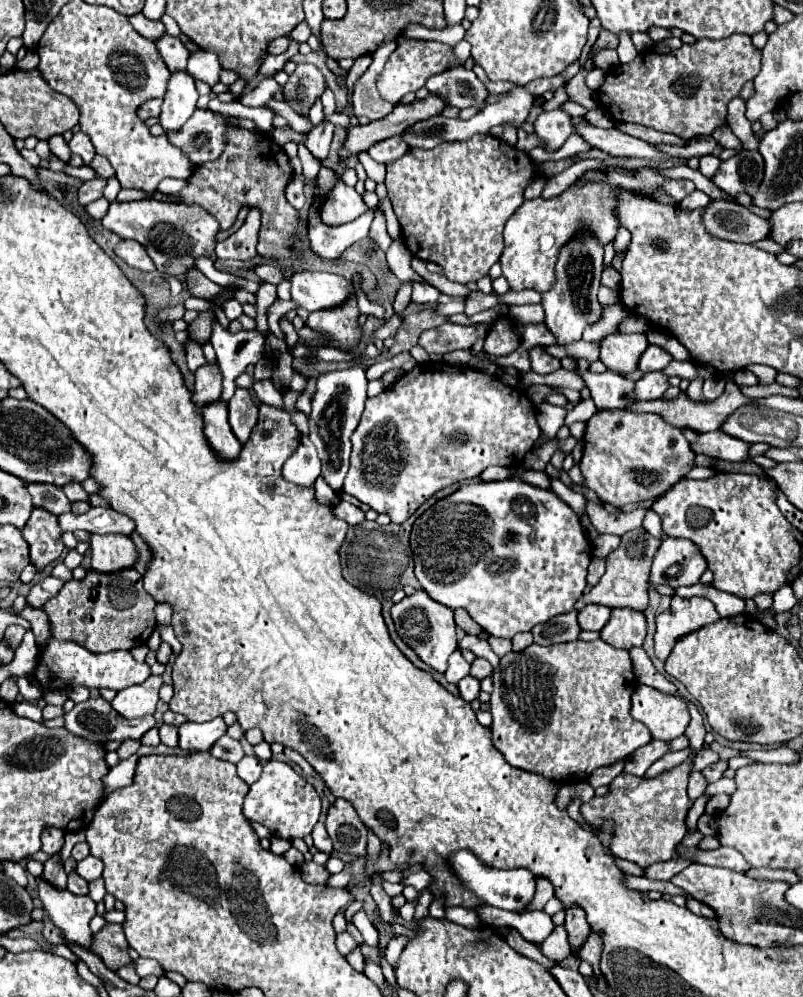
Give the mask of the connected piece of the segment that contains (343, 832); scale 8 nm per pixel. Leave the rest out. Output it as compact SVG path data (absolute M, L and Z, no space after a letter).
M338 798L330 806L326 816L326 830L330 840L334 842L336 852L350 852L356 856L366 854L368 828L362 824L354 806L348 800Z

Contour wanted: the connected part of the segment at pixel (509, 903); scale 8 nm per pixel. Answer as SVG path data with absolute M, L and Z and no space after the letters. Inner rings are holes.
M460 850L456 852L452 858L452 870L462 878L462 882L474 892L478 894L488 906L496 906L496 908L504 908L504 910L512 910L512 912L522 912L526 908L526 904L532 900L534 890L536 890L536 880L532 876L532 872L520 868L520 870L496 870L490 868L486 864L482 864L470 850Z

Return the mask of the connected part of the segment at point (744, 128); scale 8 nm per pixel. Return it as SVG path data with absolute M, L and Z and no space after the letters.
M740 96L728 104L728 126L738 136L744 150L758 150L760 138L754 136L750 122L744 116L744 100Z

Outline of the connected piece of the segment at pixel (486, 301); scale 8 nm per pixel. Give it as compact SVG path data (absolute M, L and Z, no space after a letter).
M480 290L478 292L472 292L466 300L465 314L468 317L482 312L482 310L488 310L488 308L494 308L496 304L500 304L498 296L496 294L482 294Z

